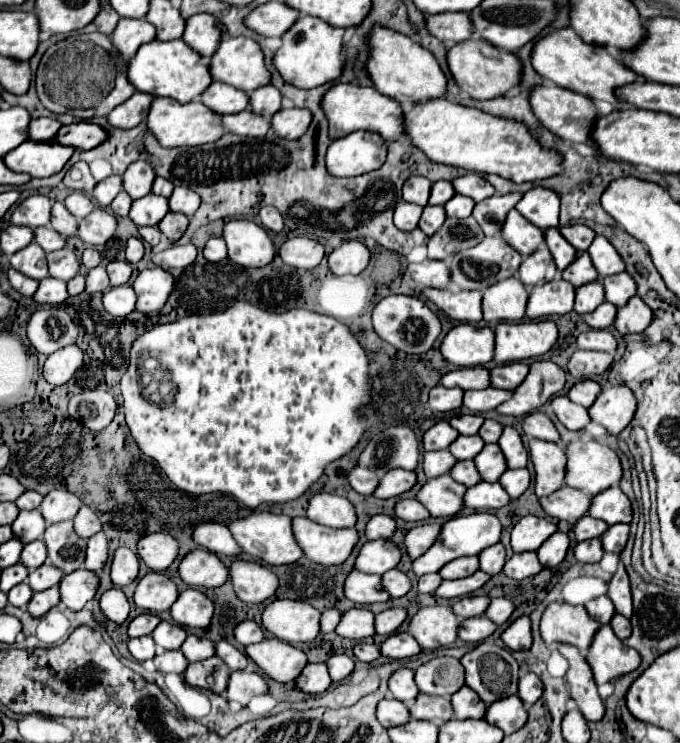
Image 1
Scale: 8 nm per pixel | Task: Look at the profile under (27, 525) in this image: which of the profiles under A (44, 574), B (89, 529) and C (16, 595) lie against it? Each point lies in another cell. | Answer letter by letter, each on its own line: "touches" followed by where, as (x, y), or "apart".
A: apart
B: apart
C: apart

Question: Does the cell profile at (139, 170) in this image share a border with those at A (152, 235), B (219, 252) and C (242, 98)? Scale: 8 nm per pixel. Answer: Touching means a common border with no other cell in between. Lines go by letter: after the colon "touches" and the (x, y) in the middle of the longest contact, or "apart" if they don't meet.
A: apart
B: apart
C: apart

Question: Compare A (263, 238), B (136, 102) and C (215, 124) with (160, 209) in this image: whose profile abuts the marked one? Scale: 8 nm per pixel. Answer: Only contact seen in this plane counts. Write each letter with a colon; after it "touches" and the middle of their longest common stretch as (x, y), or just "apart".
A: apart
B: apart
C: apart

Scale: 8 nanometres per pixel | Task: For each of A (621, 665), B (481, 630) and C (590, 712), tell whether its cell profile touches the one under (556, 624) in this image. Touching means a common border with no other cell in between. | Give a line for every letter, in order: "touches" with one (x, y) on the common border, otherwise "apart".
A: touches (593, 639)
B: apart
C: touches (575, 647)

